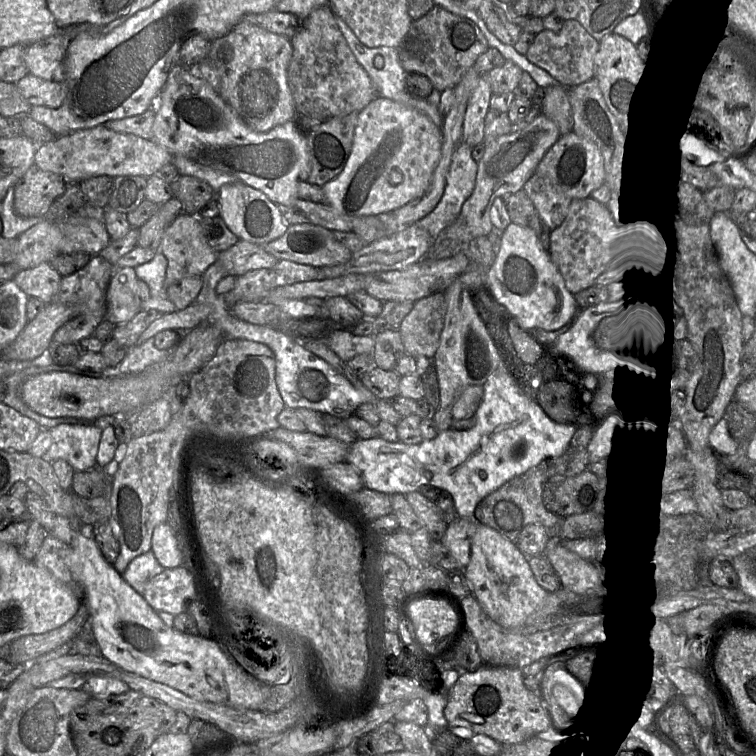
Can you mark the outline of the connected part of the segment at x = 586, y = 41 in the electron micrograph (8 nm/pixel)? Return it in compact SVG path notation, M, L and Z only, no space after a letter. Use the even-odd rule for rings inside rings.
M565 20L560 31L544 29L536 34L526 57L529 61L546 70L563 86L576 86L595 77L594 56L600 41L594 38L579 21Z

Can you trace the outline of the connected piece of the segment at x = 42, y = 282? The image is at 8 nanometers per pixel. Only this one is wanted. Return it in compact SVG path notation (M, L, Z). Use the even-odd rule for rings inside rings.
M43 262L33 268L19 270L13 280L27 296L48 304L57 294L61 279L50 262Z

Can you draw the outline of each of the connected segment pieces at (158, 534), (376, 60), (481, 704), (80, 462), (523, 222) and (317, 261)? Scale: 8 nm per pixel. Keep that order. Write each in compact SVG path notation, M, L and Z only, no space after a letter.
M167 522L155 527L150 550L164 569L183 565L183 552L180 550L179 540Z
M337 18L338 27L343 34L350 50L356 60L364 68L377 90L377 97L384 97L415 109L428 116L434 124L441 128L444 117L441 115L437 106L428 103L427 99L413 98L406 90L406 71L399 60L399 49L394 47L370 48L362 44L355 36L348 25L340 18Z
M483 664L475 671L462 673L456 683L447 691L444 716L450 728L466 728L474 734L484 734L502 745L522 743L550 728L540 695L529 691L524 683L522 669Z
M60 424L49 431L52 444L46 453L47 459L65 460L79 472L92 470L97 466L102 429L96 426Z
M521 189L505 196L505 203L511 223L534 230L540 238L543 247L549 252L551 230L542 220L525 190Z
M311 222L288 225L286 232L281 237L265 244L264 249L279 261L289 260L316 268L346 263L353 254L335 239L333 231Z

